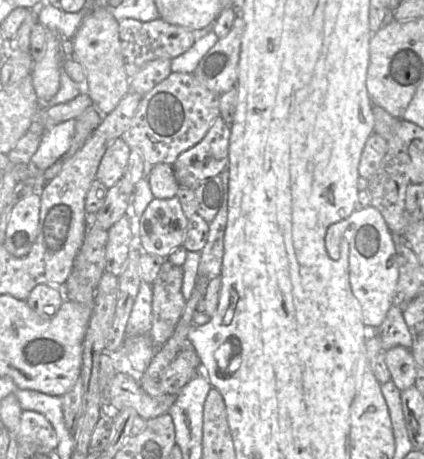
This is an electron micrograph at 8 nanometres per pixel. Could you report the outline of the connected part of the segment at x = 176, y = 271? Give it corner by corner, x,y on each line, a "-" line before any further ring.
165,261
152,284
152,327
148,333
158,347
171,337
186,306
182,283
182,266

